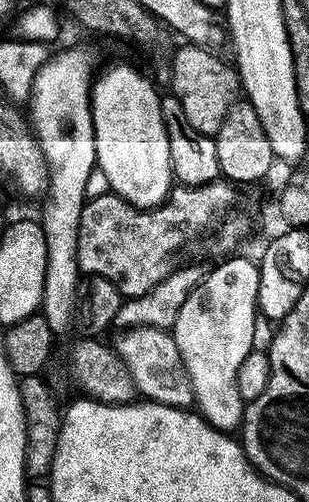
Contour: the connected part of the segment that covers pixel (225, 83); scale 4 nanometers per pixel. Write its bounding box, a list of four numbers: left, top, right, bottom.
[170,44,242,137]

